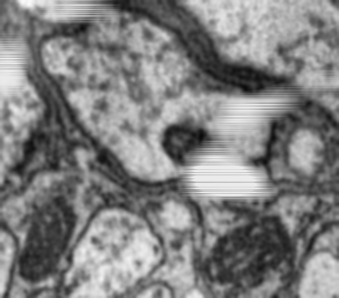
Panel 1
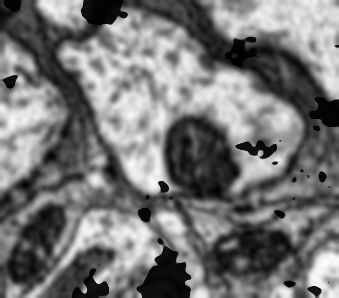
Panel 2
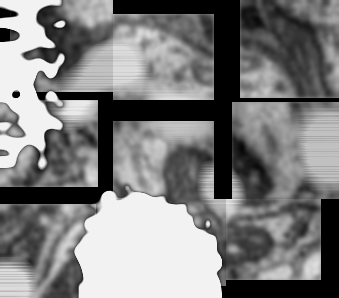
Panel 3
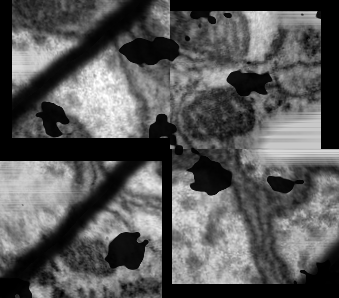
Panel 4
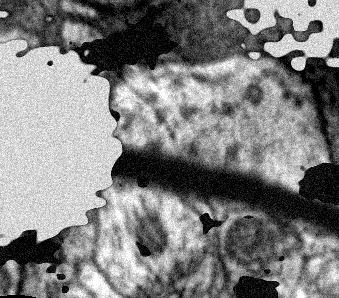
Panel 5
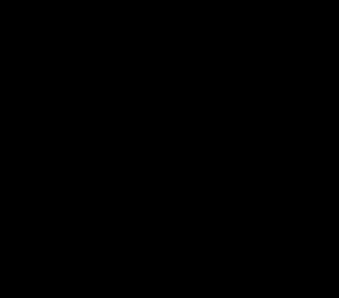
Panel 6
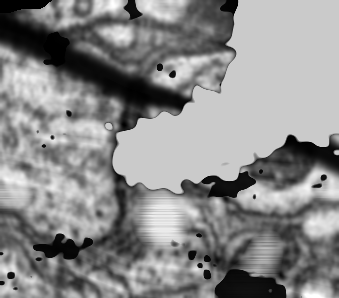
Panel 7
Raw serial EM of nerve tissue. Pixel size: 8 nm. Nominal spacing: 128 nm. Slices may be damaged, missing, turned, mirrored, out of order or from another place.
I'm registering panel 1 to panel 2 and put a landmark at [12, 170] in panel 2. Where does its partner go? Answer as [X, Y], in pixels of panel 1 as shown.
[10, 173]

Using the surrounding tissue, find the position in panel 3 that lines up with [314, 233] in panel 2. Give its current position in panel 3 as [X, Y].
[301, 222]

